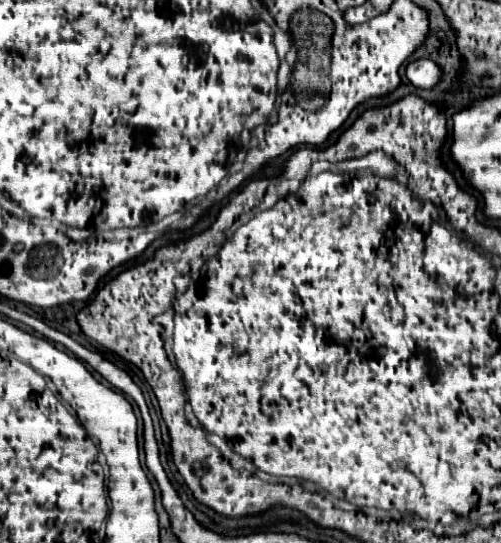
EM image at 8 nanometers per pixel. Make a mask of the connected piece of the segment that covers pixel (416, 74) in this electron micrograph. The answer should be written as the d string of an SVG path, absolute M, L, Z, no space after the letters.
M419 59L409 63L407 79L419 89L433 89L443 79L443 69L431 59Z

